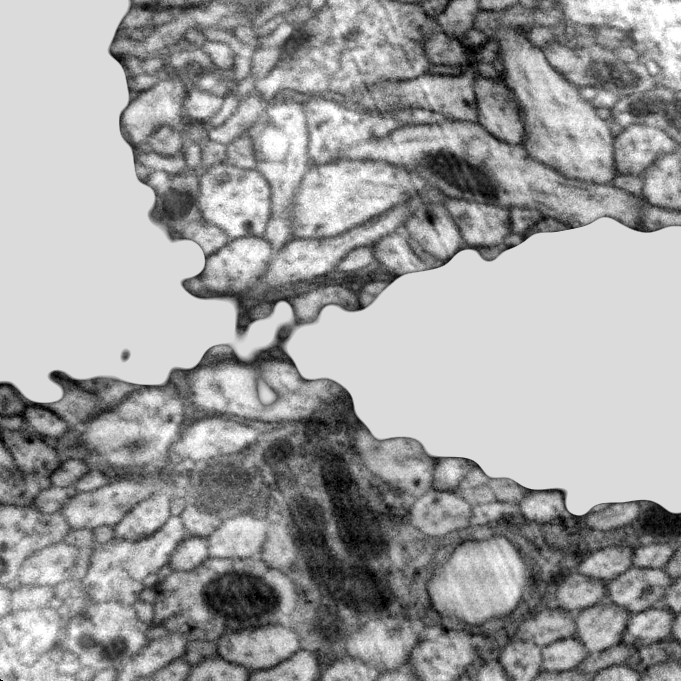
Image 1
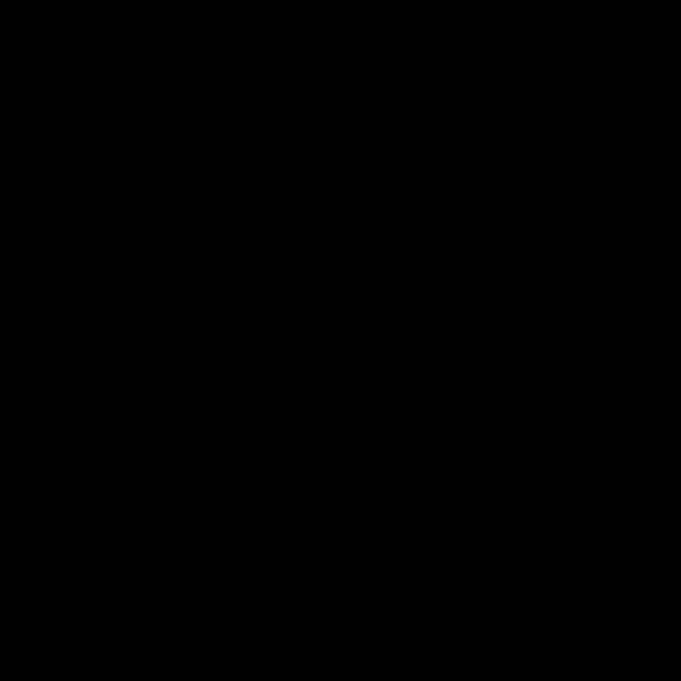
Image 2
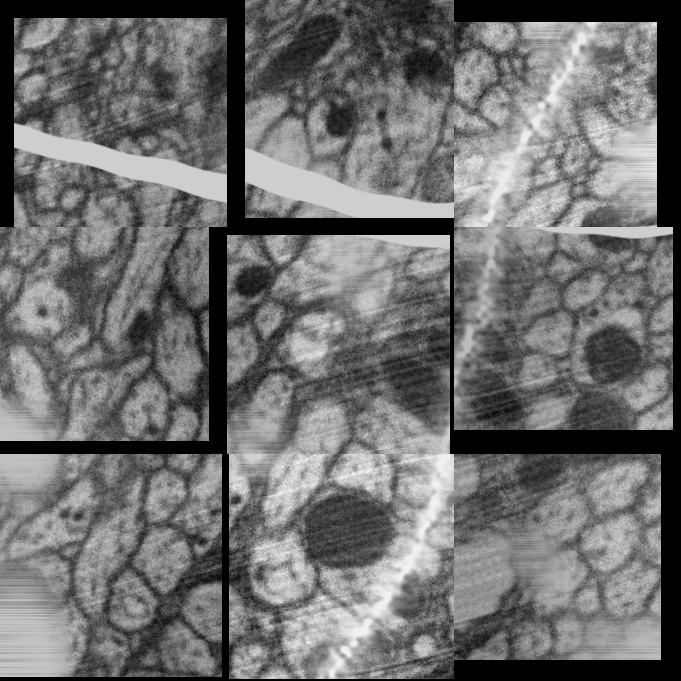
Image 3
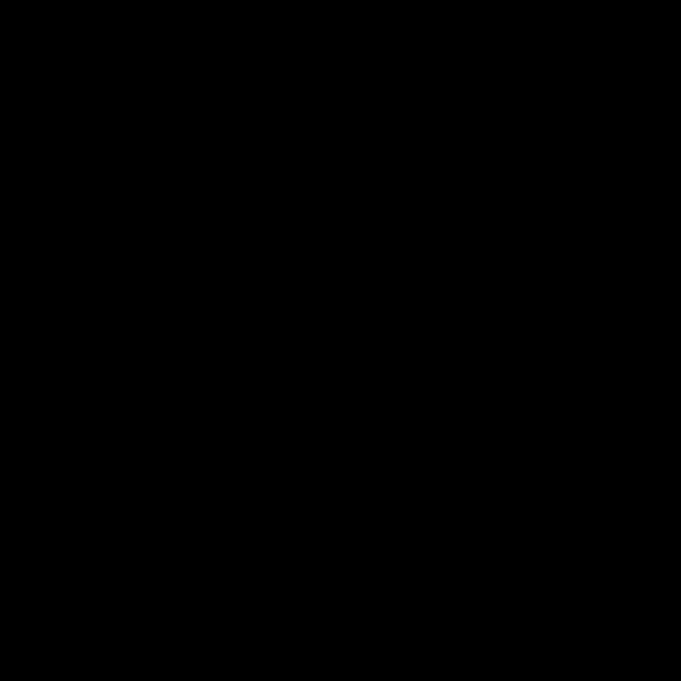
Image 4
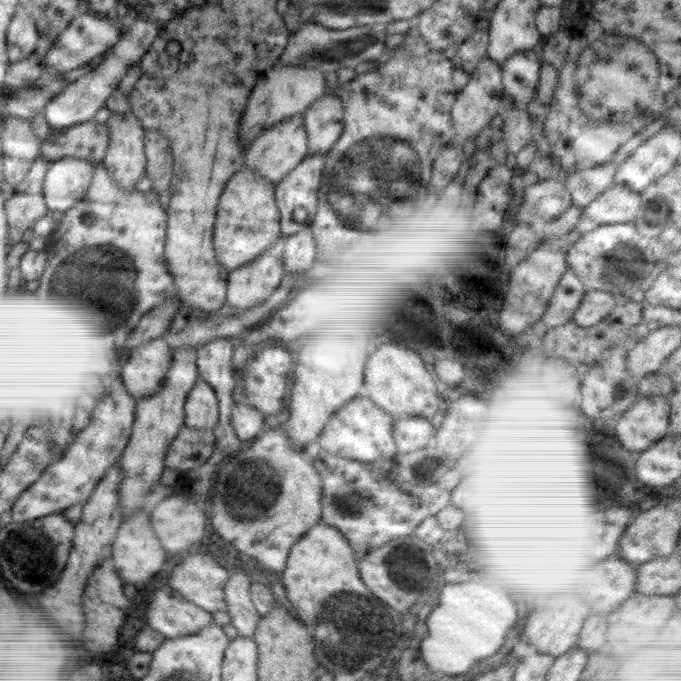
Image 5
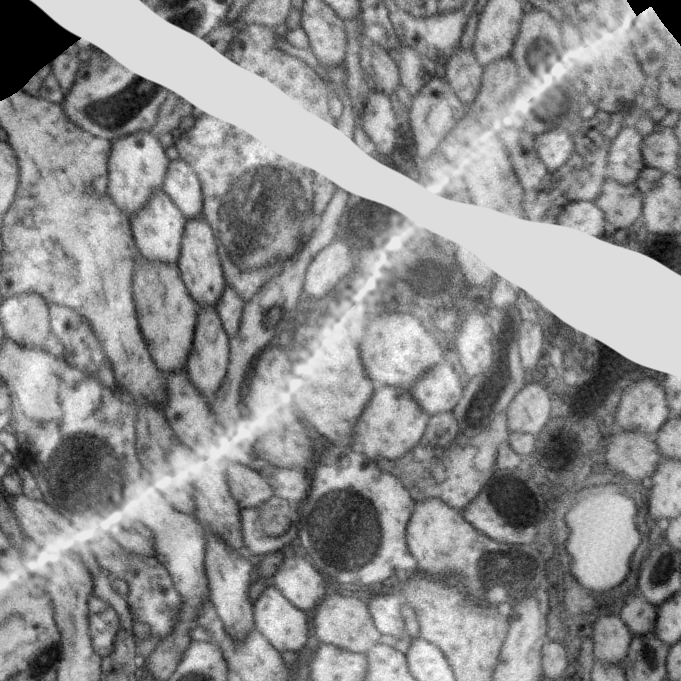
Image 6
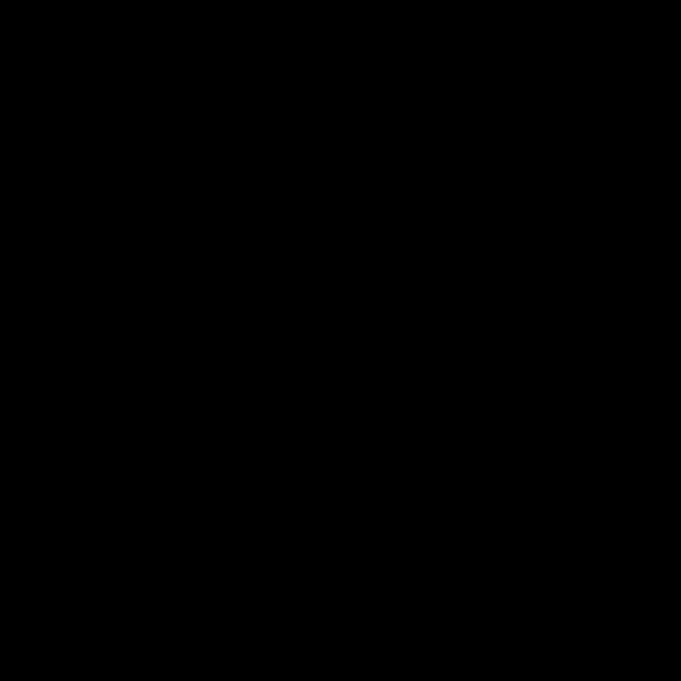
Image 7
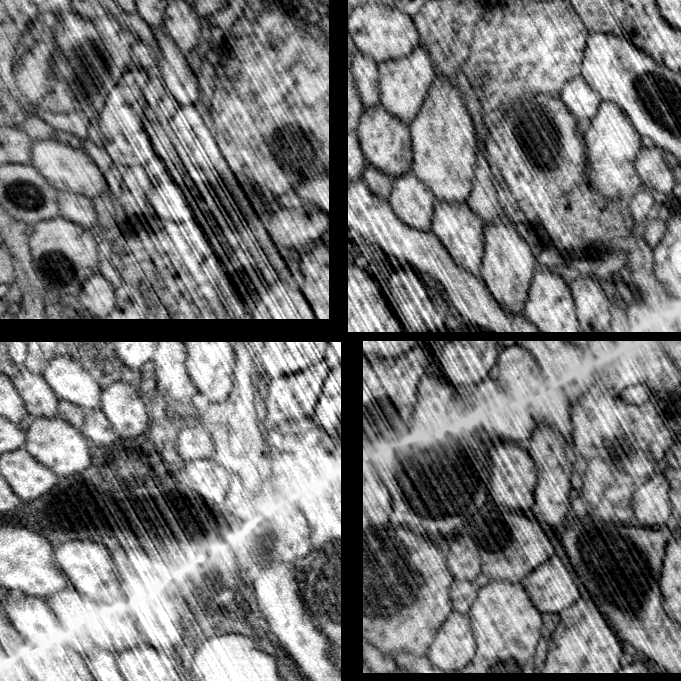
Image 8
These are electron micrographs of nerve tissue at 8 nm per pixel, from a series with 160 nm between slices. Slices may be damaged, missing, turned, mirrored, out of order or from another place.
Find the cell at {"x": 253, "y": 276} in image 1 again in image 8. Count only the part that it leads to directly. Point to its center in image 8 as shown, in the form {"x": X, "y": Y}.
{"x": 386, "y": 142}

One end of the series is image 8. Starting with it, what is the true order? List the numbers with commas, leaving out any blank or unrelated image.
8, 6, 5, 3, 1

